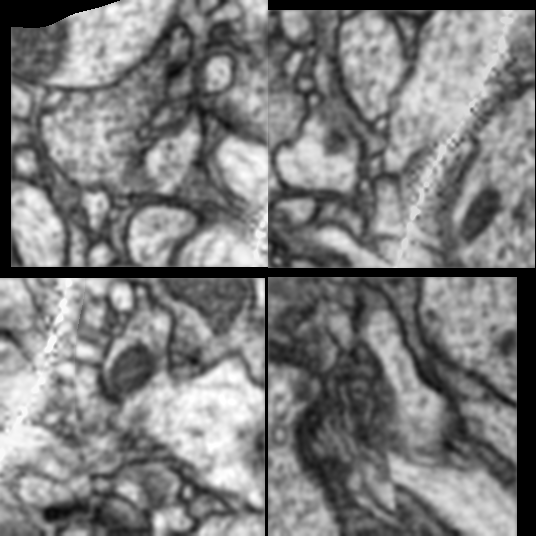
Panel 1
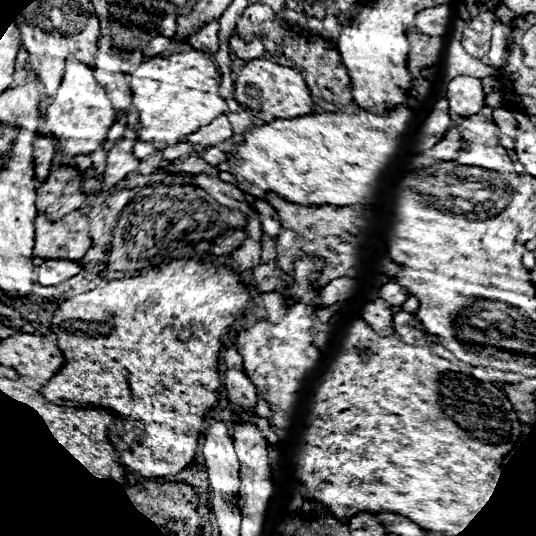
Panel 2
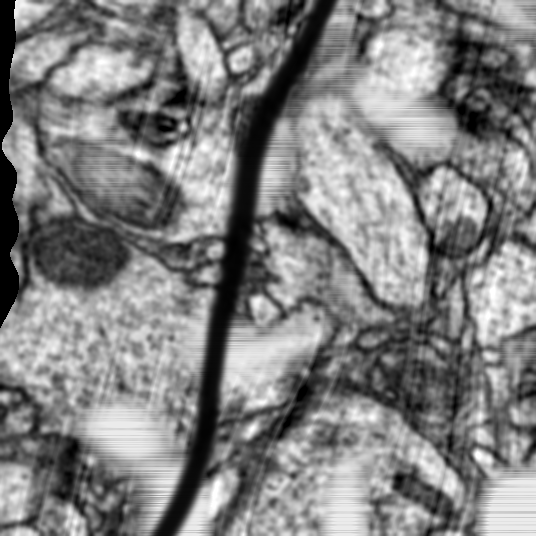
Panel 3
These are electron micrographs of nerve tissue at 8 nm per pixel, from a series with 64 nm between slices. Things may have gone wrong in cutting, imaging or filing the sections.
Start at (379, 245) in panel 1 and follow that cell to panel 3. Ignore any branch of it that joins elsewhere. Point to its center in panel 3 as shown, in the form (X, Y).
(492, 467)

